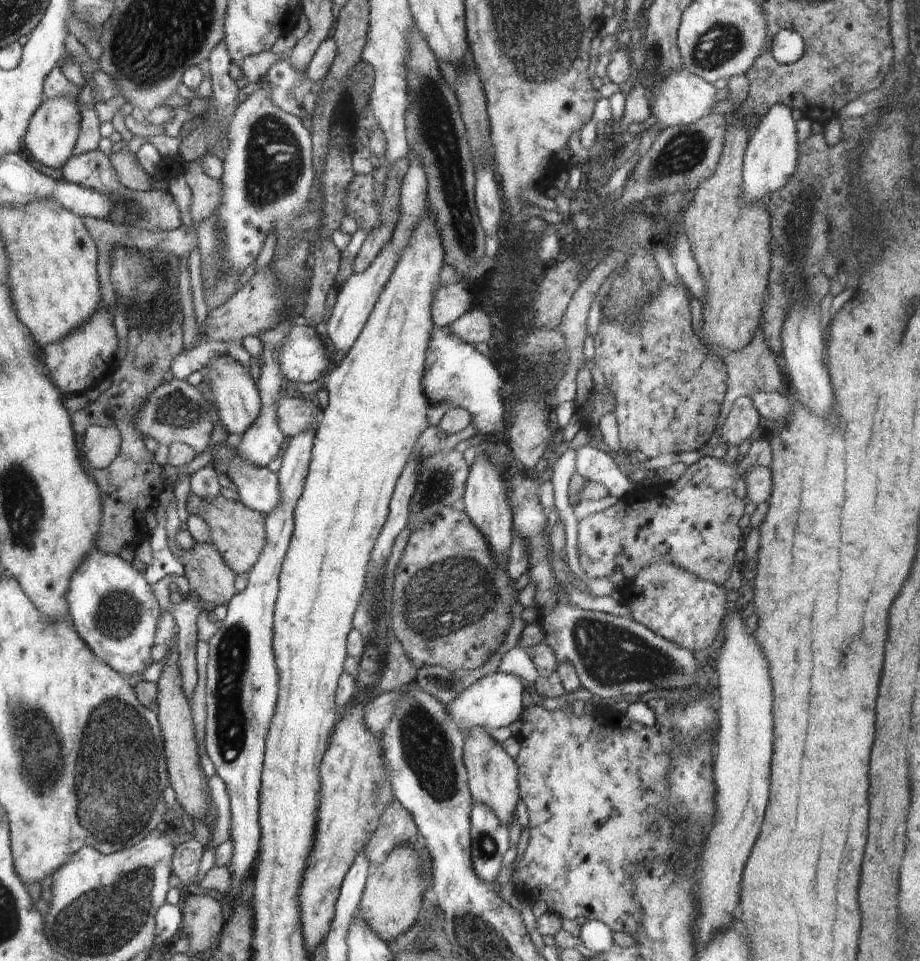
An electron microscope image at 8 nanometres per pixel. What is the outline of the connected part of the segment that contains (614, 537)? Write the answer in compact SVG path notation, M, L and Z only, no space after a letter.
M694 457L676 482L660 486L660 490L646 492L646 496L638 489L632 490L612 506L580 519L576 544L582 572L586 578L602 578L612 576L620 568L626 579L633 579L642 568L648 568L656 559L664 557L670 560L670 564L676 564L706 582L723 585L730 578L734 556L740 549L742 529L739 522L748 503L734 494L734 484L739 477L736 464L729 465L714 457Z

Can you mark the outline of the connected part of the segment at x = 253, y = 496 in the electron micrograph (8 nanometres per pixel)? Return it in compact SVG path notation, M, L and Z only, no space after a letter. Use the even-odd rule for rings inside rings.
M216 444L213 466L228 476L238 492L239 500L260 514L270 514L282 498L278 477L268 467L256 466L238 456L236 448Z

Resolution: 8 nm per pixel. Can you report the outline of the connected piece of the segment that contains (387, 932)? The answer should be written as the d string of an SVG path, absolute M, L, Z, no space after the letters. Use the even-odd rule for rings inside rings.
M398 846L394 848L386 857L386 860L379 864L376 868L371 869L372 873L368 876L363 890L362 898L357 911L362 914L362 920L366 920L366 924L386 942L390 944L392 940L398 940L398 936L402 936L408 932L412 925L417 922L418 912L422 908L422 896L431 886L431 867L420 866L420 856L422 852L412 850L412 846Z

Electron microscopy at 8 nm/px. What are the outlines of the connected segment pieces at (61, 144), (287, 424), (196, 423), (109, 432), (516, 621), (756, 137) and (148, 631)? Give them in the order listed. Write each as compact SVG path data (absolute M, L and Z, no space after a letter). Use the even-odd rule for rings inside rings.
M68 98L44 99L40 109L33 115L29 123L29 130L26 131L24 144L26 150L34 160L48 168L62 168L72 158L73 150L80 132L80 110L76 100Z
M310 396L279 398L276 402L277 424L286 437L317 429L323 409Z
M173 378L154 388L152 394L142 404L142 410L134 416L134 424L141 429L145 438L152 438L159 445L169 446L174 442L182 442L190 445L198 455L212 444L210 436L214 424L210 410L214 408L213 403L206 400L197 387L190 385L187 380Z
M93 425L85 432L82 442L83 458L87 466L104 470L112 464L121 449L121 434L116 426Z
M512 604L512 626L510 626L504 642L495 650L493 655L480 667L474 670L458 669L446 670L436 665L423 666L417 670L416 684L424 692L432 694L442 704L450 704L460 692L464 692L468 686L478 682L486 673L498 671L502 656L511 648L514 648L522 636L525 622L520 616L522 610L520 604Z
M774 104L761 118L756 132L748 142L743 159L741 190L744 196L742 200L746 204L770 198L770 194L784 188L794 174L798 164L797 117L797 113L786 104Z
M94 548L73 574L68 592L69 620L89 648L125 678L142 676L153 662L160 607L143 574L119 555Z

